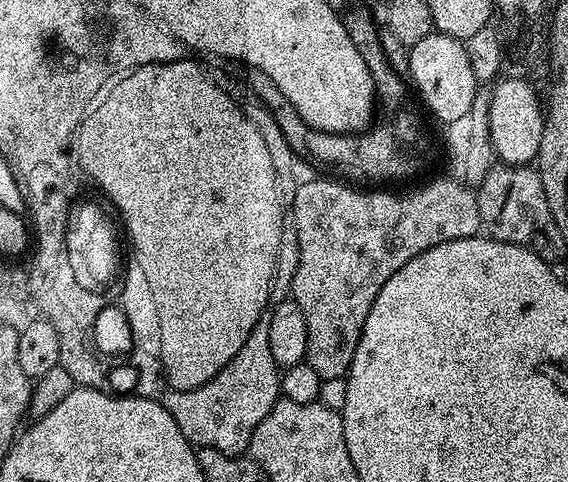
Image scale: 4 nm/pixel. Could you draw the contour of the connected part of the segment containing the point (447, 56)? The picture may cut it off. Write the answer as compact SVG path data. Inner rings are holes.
M433 33L422 37L410 49L410 83L416 86L422 102L441 124L448 124L463 117L470 110L477 86L474 73L470 70L470 57L466 57L464 43L449 35Z

